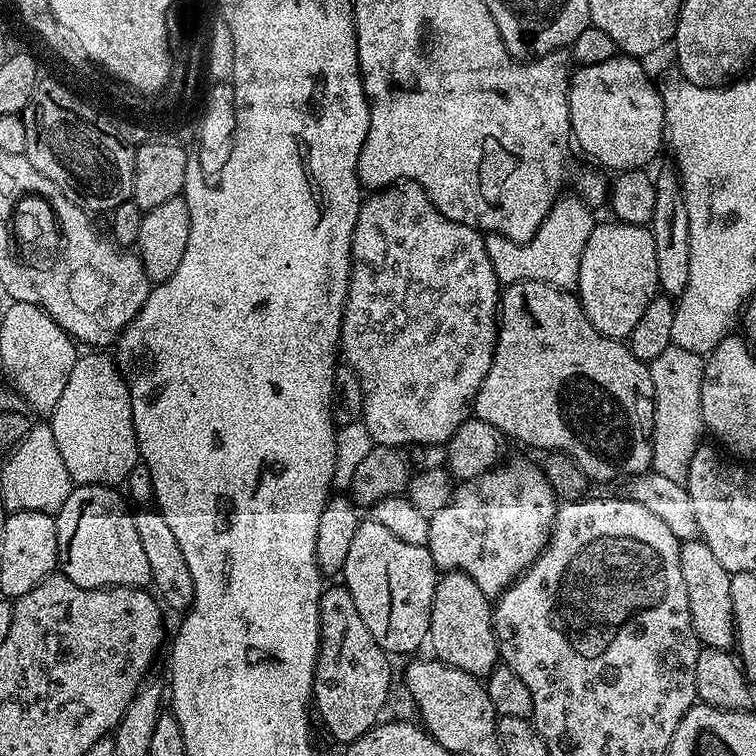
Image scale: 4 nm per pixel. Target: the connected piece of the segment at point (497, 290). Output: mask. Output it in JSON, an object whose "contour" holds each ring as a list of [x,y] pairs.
{"contour":[[[401,182],[389,186],[363,201],[358,214],[358,222],[352,235],[352,273],[348,279],[348,297],[344,303],[344,317],[340,327],[339,351],[343,359],[358,374],[364,395],[364,415],[362,423],[367,426],[377,445],[397,450],[413,444],[445,444],[455,434],[463,420],[469,419],[476,391],[482,386],[490,370],[490,362],[496,353],[496,334],[498,331],[498,309],[502,295],[502,285],[490,266],[490,256],[486,254],[484,236],[476,229],[462,222],[450,222],[430,202],[428,193],[411,182]]]}

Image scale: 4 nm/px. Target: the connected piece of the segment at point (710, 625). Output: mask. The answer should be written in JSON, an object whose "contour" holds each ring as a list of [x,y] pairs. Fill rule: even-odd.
{"contour":[[[702,539],[685,540],[680,545],[682,582],[686,582],[686,598],[690,602],[690,618],[701,645],[731,649],[736,643],[736,623],[730,602],[732,573],[718,563],[718,557]]]}

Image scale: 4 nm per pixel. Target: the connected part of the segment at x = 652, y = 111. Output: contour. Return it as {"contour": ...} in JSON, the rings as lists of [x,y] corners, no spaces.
{"contour":[[[617,54],[598,66],[577,67],[571,73],[568,85],[568,105],[575,147],[580,147],[592,160],[597,160],[604,168],[613,168],[613,173],[629,172],[635,168],[647,169],[648,163],[660,152],[660,143],[666,140],[664,127],[664,97],[659,87],[652,85],[650,77],[644,73],[639,59],[627,54]]]}

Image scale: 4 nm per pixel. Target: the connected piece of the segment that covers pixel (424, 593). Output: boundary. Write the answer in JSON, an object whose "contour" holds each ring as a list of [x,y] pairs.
{"contour":[[[371,518],[361,519],[354,542],[346,553],[342,584],[350,590],[350,598],[354,598],[354,606],[358,606],[362,622],[366,622],[366,630],[374,634],[374,642],[378,642],[384,652],[416,652],[425,647],[437,579],[438,569],[427,546],[410,546],[410,542],[402,542],[402,538],[390,534],[386,526],[378,526]]]}

